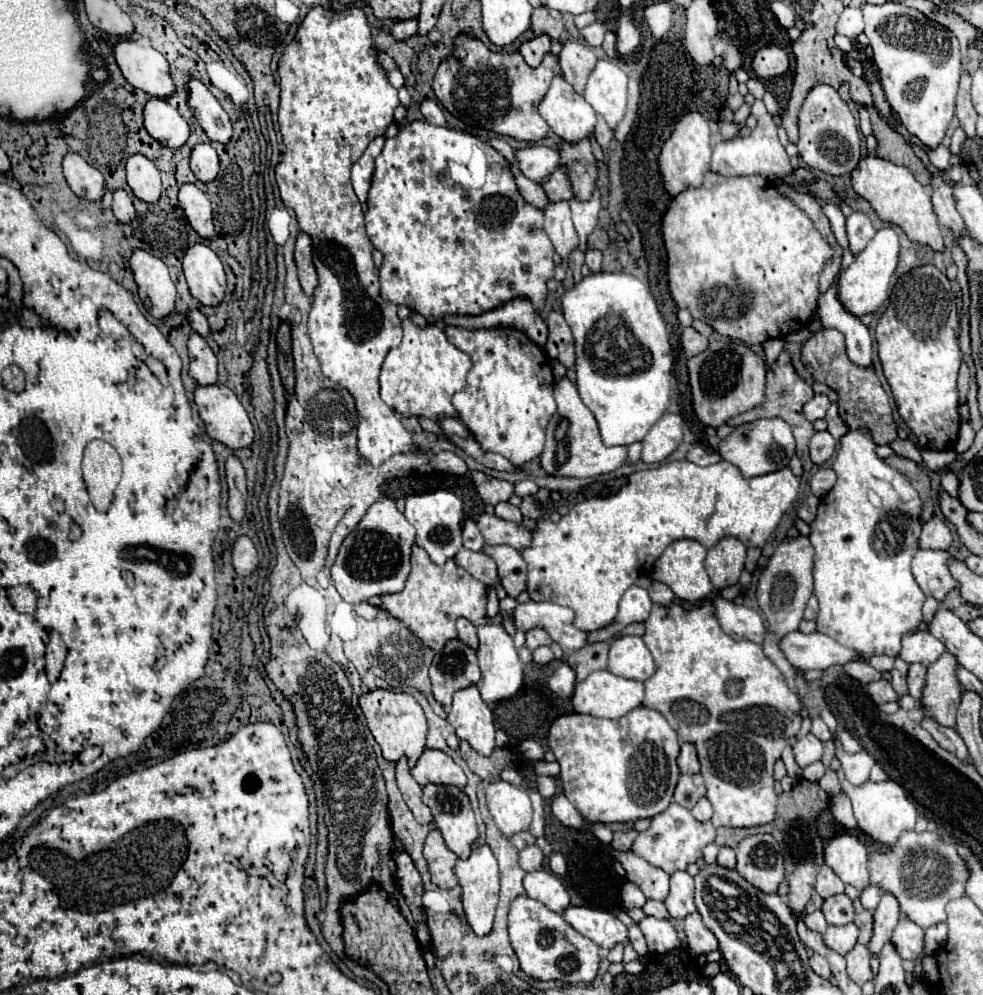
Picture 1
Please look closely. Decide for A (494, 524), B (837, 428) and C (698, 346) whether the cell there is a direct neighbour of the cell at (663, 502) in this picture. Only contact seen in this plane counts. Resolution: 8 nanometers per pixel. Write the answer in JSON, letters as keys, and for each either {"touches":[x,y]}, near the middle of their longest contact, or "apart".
{"A":{"touches":[530,542]},"B":"apart","C":"apart"}

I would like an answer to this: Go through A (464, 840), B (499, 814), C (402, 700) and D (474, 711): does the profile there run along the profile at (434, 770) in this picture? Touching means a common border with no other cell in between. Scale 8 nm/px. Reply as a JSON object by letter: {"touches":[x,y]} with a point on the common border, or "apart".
{"A":{"touches":[444,784]},"B":"apart","C":{"touches":[418,758]},"D":"apart"}

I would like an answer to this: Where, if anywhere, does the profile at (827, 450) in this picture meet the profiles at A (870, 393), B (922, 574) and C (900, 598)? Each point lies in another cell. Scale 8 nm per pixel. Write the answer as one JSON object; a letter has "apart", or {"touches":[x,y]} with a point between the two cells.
{"A":"apart","B":"apart","C":{"touches":[835,451]}}

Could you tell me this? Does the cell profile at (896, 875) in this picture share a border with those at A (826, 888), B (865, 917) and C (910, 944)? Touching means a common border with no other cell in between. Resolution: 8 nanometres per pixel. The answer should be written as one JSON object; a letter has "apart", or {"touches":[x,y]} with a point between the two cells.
{"A":"apart","B":"apart","C":{"touches":[915,923]}}

